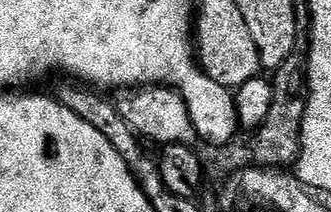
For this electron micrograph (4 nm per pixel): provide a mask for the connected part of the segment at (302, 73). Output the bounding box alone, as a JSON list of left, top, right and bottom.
[250,52,308,168]

